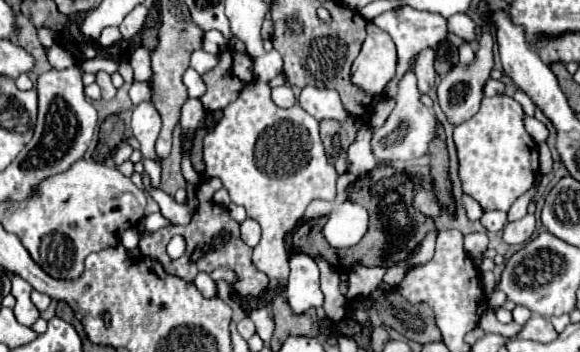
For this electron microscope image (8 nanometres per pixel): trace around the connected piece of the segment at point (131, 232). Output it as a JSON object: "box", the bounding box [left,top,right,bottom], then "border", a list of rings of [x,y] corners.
{"box":[121,226,139,248],"border":[[[129,226],[125,232],[123,232],[123,236],[121,236],[121,244],[125,246],[125,248],[135,248],[137,244],[139,244],[139,232],[137,232],[137,228],[135,226]]]}

